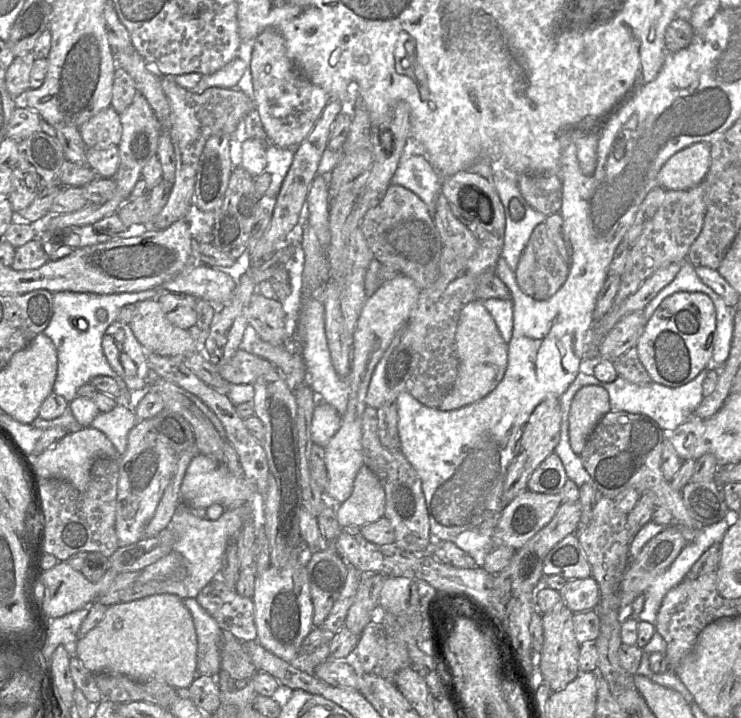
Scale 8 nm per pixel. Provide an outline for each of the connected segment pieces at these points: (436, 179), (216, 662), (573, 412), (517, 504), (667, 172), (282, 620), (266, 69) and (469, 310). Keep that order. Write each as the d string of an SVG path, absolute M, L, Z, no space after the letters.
M413 155L400 160L391 178L392 184L402 185L416 193L427 205L432 216L441 192L441 182L440 174L422 155Z
M196 598L182 600L189 610L197 636L196 676L215 677L220 668L222 630L216 621L199 605Z
M587 385L578 390L568 417L570 446L575 454L582 453L596 425L609 411L609 395L604 388Z
M523 490L504 506L492 536L493 547L520 549L551 521L561 504L560 493Z
M698 142L675 153L657 175L657 187L687 190L699 185L710 166L710 144Z
M306 563L285 568L269 566L264 572L256 575L252 599L257 641L260 645L300 671L313 674L315 667L329 657L330 649L329 642L325 642L311 653L301 653L302 642L314 627Z
M274 28L264 29L256 38L251 60L254 105L268 141L279 148L295 148L312 131L326 105L329 94L313 84L289 59L282 35Z
M479 300L469 302L461 311L456 331L459 361L455 383L438 409L451 411L472 404L493 391L503 379L508 364L508 344L495 320Z

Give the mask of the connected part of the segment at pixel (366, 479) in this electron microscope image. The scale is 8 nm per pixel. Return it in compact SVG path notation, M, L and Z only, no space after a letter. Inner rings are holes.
M363 465L354 481L352 494L336 506L341 528L350 524L364 526L380 519L385 514L385 491L375 472Z

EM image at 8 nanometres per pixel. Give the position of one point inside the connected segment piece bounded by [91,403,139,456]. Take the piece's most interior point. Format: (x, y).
(116, 424)

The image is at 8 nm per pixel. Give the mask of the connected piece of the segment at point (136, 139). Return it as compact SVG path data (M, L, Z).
M136 92L132 103L119 115L119 118L122 126L122 135L120 143L117 146L119 150L119 166L113 177L116 182L114 194L104 203L88 203L77 211L54 215L44 225L45 229L93 224L112 213L116 213L119 207L129 199L135 184L141 178L144 165L151 157L157 154L158 140L162 127L149 102L139 92Z

